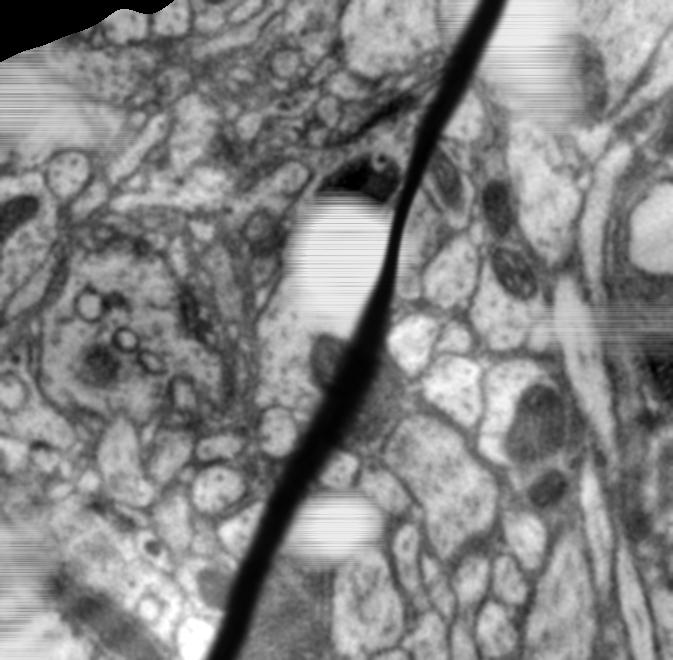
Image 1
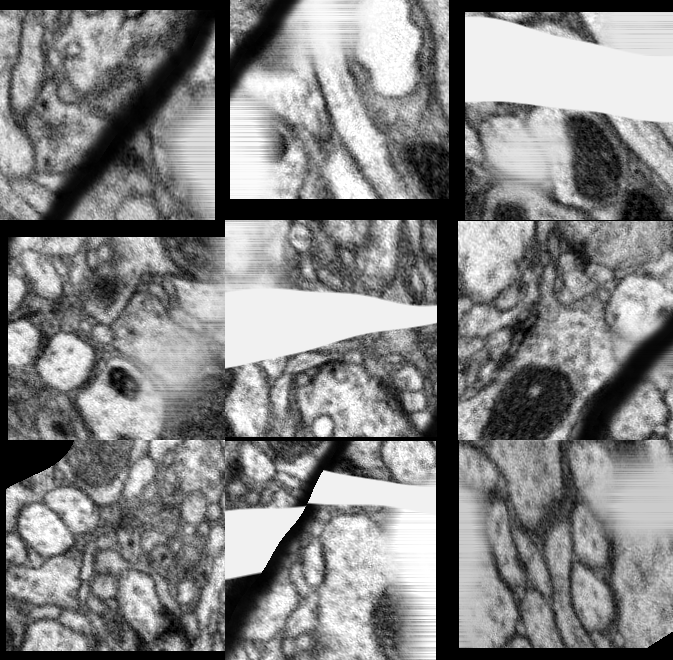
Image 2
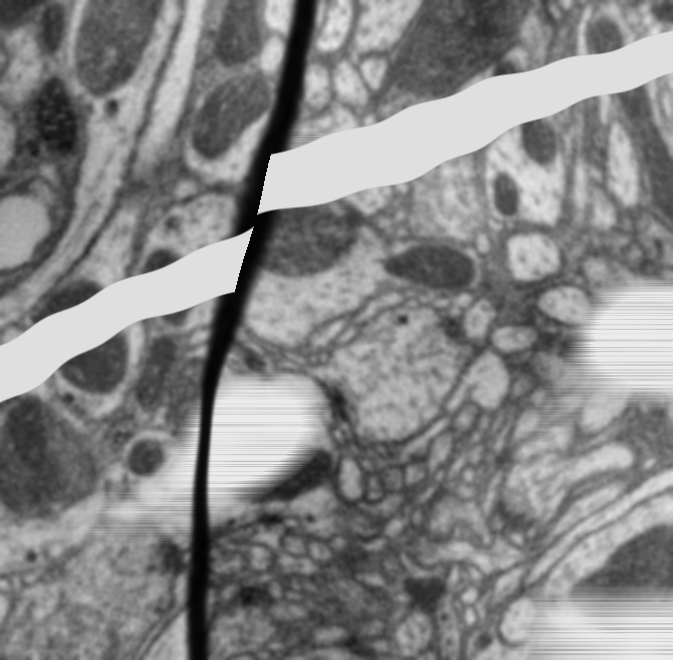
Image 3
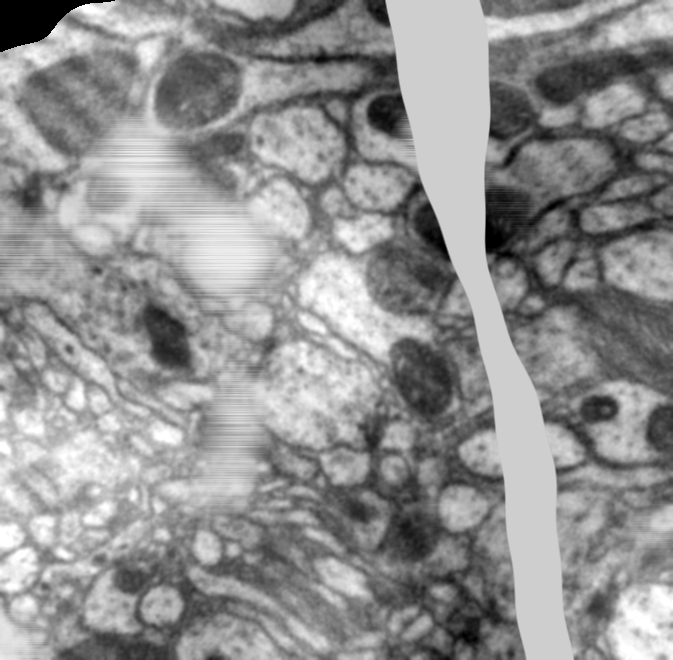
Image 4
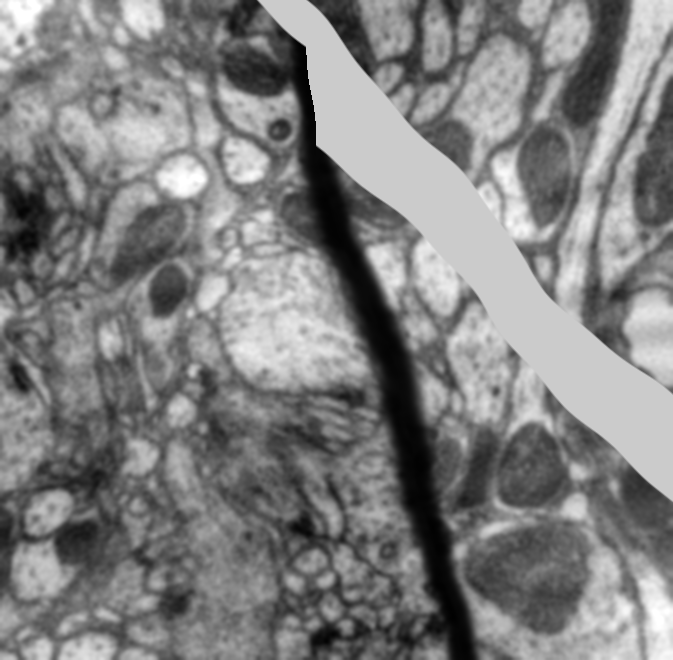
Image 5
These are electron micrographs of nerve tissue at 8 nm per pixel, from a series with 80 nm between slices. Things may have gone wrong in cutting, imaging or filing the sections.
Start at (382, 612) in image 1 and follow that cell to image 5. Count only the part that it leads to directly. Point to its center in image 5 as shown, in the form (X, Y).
(386, 0)

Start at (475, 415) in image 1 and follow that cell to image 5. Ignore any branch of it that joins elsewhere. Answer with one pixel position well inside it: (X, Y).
(434, 261)

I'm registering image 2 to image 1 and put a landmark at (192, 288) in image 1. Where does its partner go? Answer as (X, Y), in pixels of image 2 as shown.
(395, 372)

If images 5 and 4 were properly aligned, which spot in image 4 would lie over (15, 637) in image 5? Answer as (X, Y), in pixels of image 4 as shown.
(42, 629)

